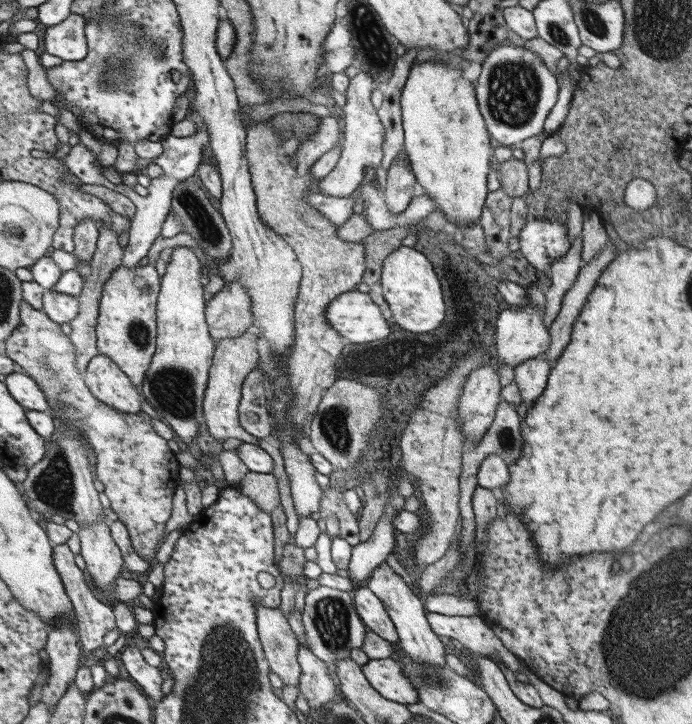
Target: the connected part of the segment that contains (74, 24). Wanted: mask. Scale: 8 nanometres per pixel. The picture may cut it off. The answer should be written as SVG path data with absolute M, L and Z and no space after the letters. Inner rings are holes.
M73 14L46 32L46 50L66 61L82 61L91 55L88 42L88 18L85 15Z

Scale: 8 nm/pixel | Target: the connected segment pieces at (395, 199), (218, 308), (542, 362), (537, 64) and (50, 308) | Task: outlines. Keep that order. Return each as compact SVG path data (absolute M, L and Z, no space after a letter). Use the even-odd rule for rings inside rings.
M396 159L388 170L384 198L393 213L401 213L407 209L414 194L414 186L418 184L409 159Z
M240 281L228 282L209 300L207 318L217 340L238 338L253 325L252 299Z
M544 354L516 366L514 382L528 407L544 392L550 371L550 362Z
M502 44L484 61L482 73L478 74L476 93L492 138L499 145L518 145L542 132L544 120L558 100L558 82L535 50Z
M47 289L44 297L43 311L58 322L58 324L72 324L82 311L82 301L79 297L64 292L56 292L55 289Z

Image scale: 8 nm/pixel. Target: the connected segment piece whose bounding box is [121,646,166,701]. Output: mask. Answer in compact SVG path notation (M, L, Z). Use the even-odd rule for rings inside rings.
M129 646L122 650L121 659L129 673L129 675L138 682L142 688L150 696L153 696L157 701L163 701L164 680L166 677L162 674L162 670L159 667L154 667L152 664L146 662L142 650L138 646Z

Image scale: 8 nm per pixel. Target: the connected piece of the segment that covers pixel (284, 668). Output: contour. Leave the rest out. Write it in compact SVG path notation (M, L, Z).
M260 605L258 631L264 656L271 665L271 672L276 673L286 686L298 687L301 666L297 655L300 644L287 616L279 607L270 608Z

